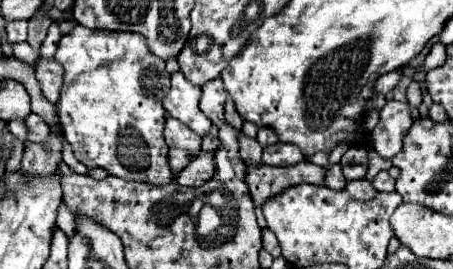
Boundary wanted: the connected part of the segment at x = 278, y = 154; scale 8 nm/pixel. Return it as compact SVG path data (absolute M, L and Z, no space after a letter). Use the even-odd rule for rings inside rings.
M276 142L272 146L266 146L262 150L262 162L272 164L272 166L290 166L304 160L304 154L298 150L294 144L282 144Z

